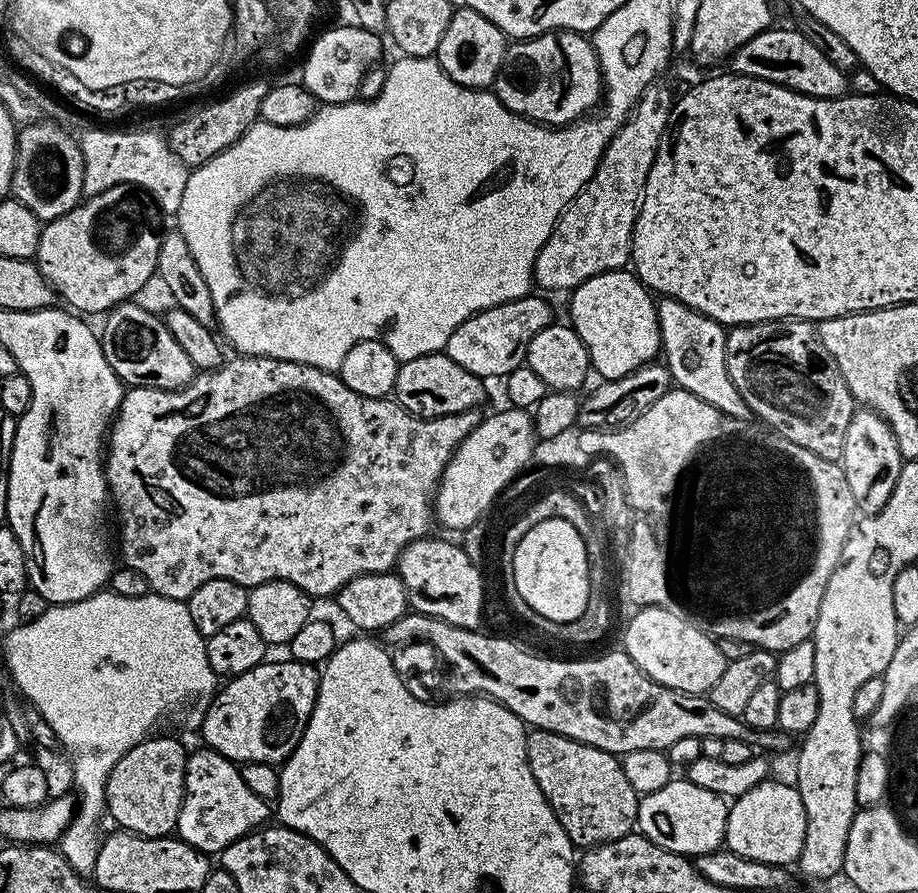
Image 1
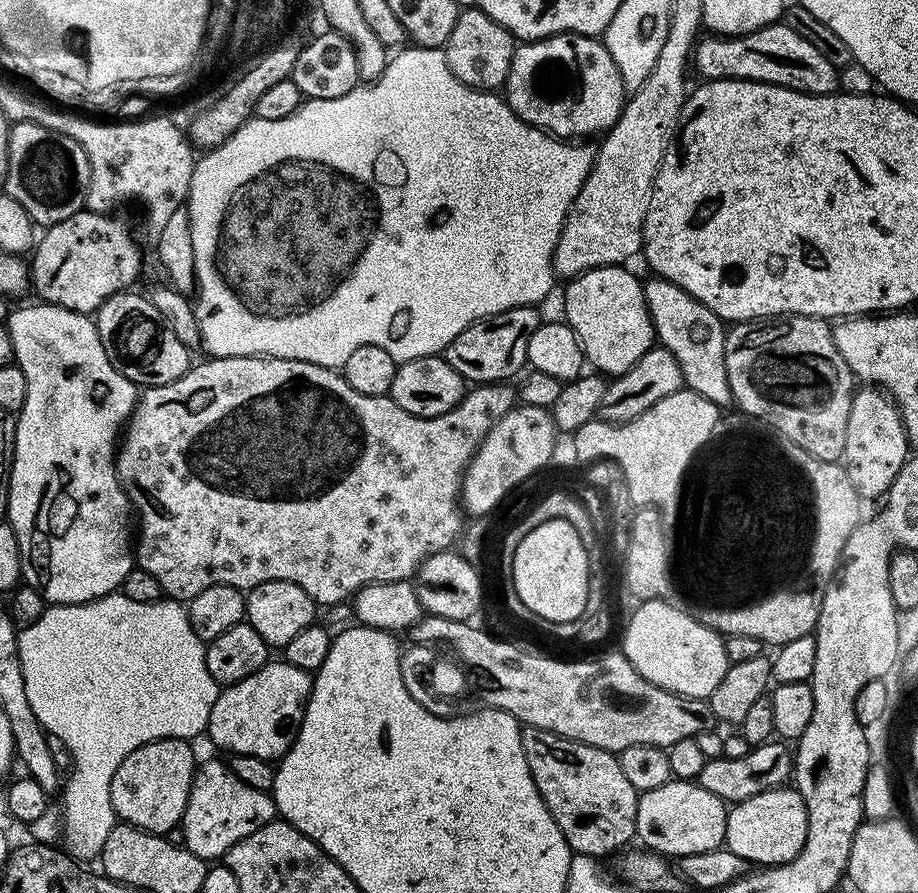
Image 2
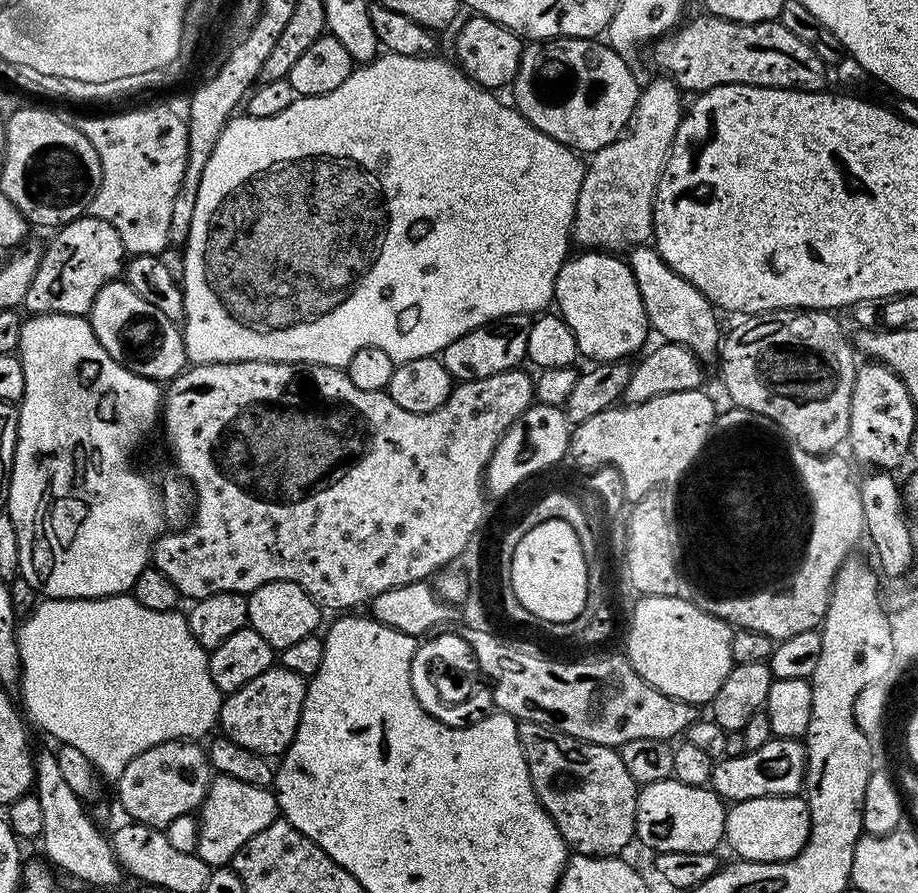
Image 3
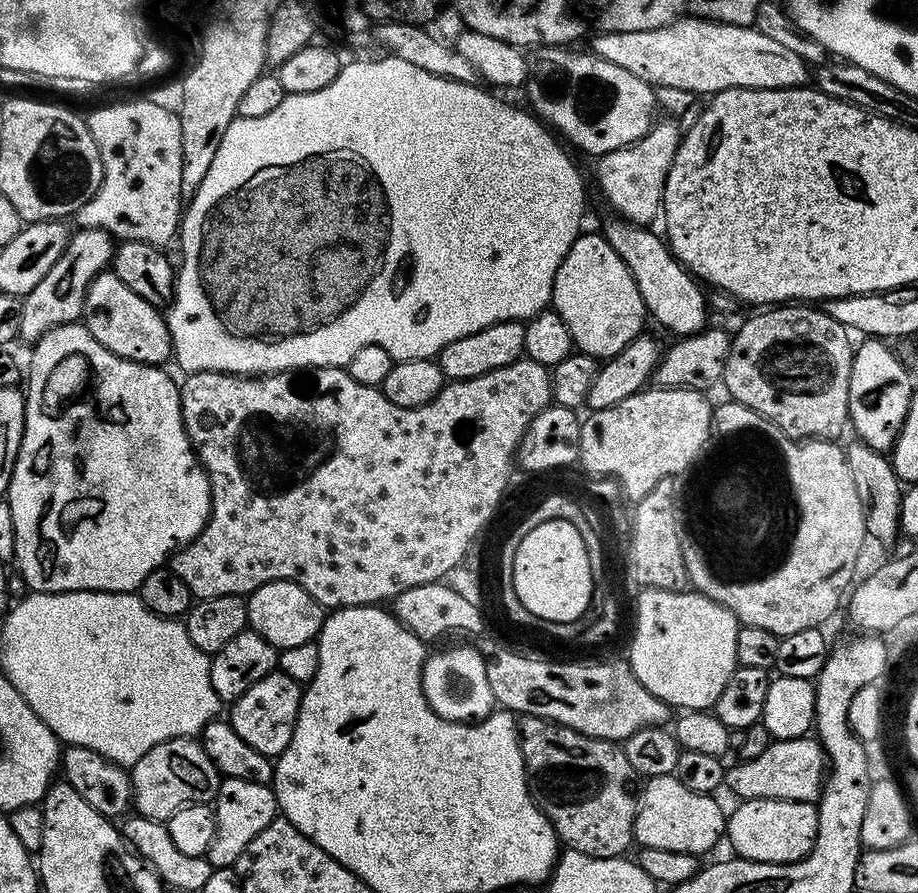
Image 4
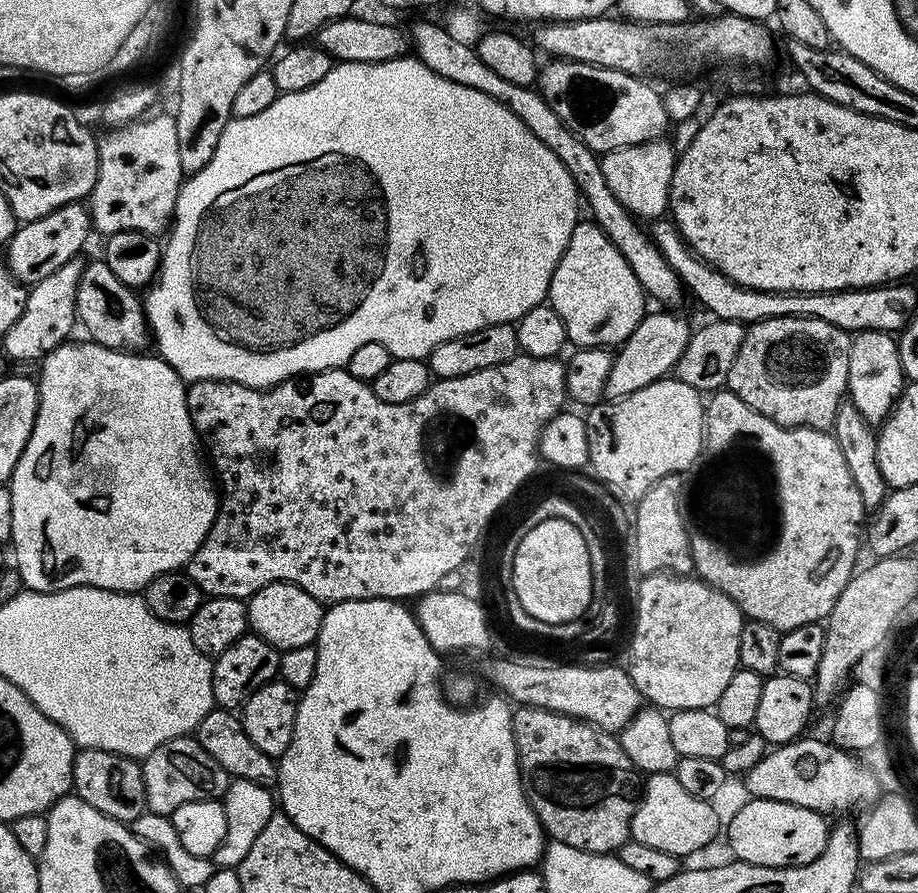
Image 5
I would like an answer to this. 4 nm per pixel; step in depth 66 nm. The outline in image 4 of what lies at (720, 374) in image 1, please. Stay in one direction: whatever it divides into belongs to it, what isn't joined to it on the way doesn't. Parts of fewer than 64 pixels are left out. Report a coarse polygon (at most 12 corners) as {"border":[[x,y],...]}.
{"border":[[649,227],[600,229],[630,270],[645,311],[671,335],[708,322],[695,277]]}

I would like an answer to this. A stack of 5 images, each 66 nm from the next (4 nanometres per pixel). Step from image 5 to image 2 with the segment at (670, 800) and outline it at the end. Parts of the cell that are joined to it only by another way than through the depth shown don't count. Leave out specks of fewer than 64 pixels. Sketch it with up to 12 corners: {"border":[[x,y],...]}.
{"border":[[698,782],[639,793],[636,836],[669,858],[725,843],[729,805]]}

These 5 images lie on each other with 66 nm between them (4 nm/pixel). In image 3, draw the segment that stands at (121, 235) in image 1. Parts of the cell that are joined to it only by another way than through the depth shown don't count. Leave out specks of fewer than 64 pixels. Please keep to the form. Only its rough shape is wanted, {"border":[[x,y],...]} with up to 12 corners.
{"border":[[91,214],[55,229],[23,307],[87,317],[126,267]]}

